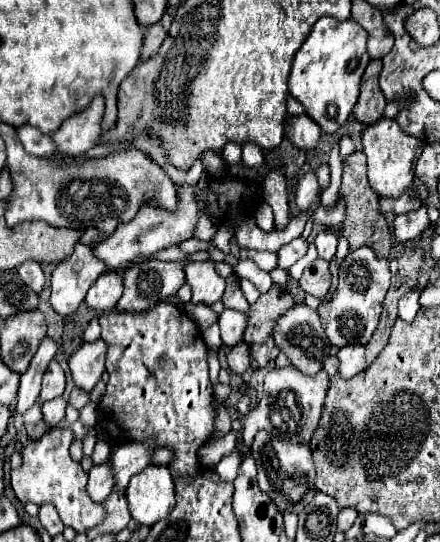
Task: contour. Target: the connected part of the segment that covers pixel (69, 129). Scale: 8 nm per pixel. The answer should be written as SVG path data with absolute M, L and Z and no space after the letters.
M95 98L87 112L79 116L71 116L59 132L55 132L53 142L59 154L63 156L79 156L99 144L99 118L103 116L103 98Z

